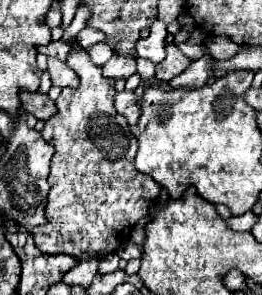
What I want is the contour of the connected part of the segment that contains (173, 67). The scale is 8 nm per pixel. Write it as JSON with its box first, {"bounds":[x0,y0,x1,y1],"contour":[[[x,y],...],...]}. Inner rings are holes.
{"bounds":[155,43,189,83],"contour":[[[167,43],[165,45],[165,53],[167,53],[167,57],[157,65],[155,77],[159,81],[163,81],[163,83],[169,83],[173,77],[177,77],[179,73],[183,73],[187,69],[189,59],[173,43]]]}

